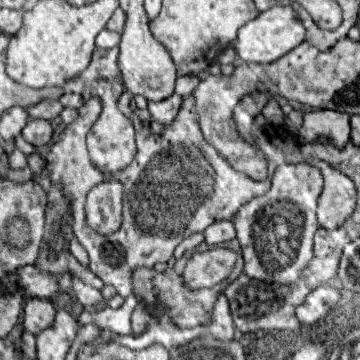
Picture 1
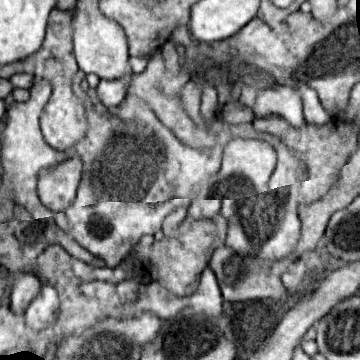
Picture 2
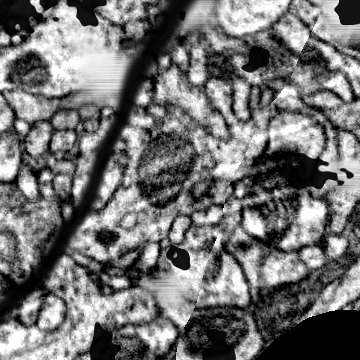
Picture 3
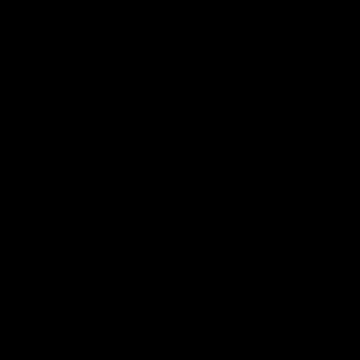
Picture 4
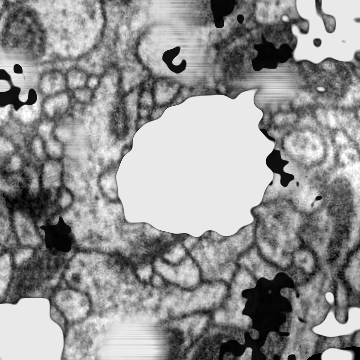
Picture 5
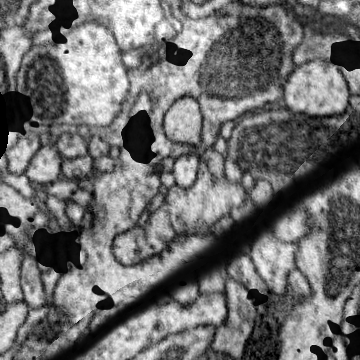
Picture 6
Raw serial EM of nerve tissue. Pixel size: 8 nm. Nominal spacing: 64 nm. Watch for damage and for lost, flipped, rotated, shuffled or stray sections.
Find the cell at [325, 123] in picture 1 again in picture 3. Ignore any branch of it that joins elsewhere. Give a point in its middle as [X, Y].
[336, 82]

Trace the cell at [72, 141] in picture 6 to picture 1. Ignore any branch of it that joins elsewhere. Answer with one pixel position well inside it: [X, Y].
[48, 110]

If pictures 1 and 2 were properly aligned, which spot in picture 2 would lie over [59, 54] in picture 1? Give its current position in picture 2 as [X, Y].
[10, 34]

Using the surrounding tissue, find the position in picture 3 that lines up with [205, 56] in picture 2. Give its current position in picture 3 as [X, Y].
[233, 50]

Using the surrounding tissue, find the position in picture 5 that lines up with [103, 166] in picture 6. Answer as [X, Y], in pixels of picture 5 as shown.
[82, 96]

